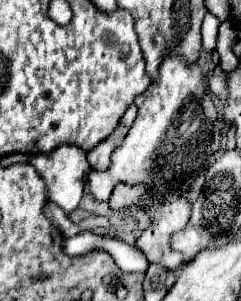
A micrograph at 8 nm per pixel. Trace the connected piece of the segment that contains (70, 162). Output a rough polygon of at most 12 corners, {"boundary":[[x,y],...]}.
{"boundary":[[61,144],[29,164],[49,202],[79,206],[91,170],[81,148]]}

